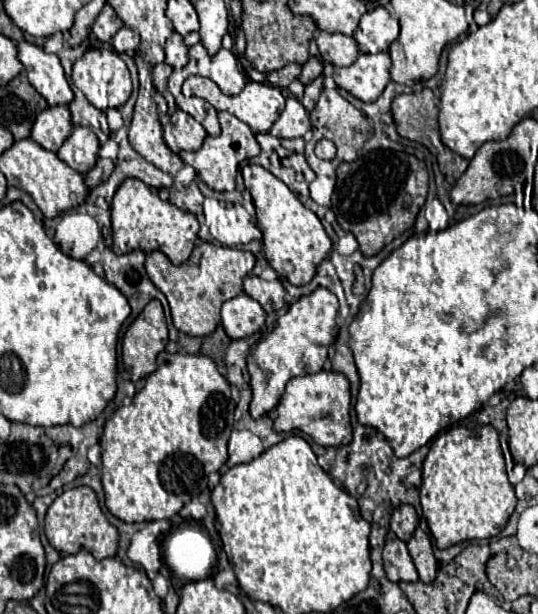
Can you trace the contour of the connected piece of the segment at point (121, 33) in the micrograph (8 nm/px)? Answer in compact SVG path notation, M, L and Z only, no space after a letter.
M123 27L113 37L113 49L117 53L133 53L139 47L139 35L133 33L129 27Z

